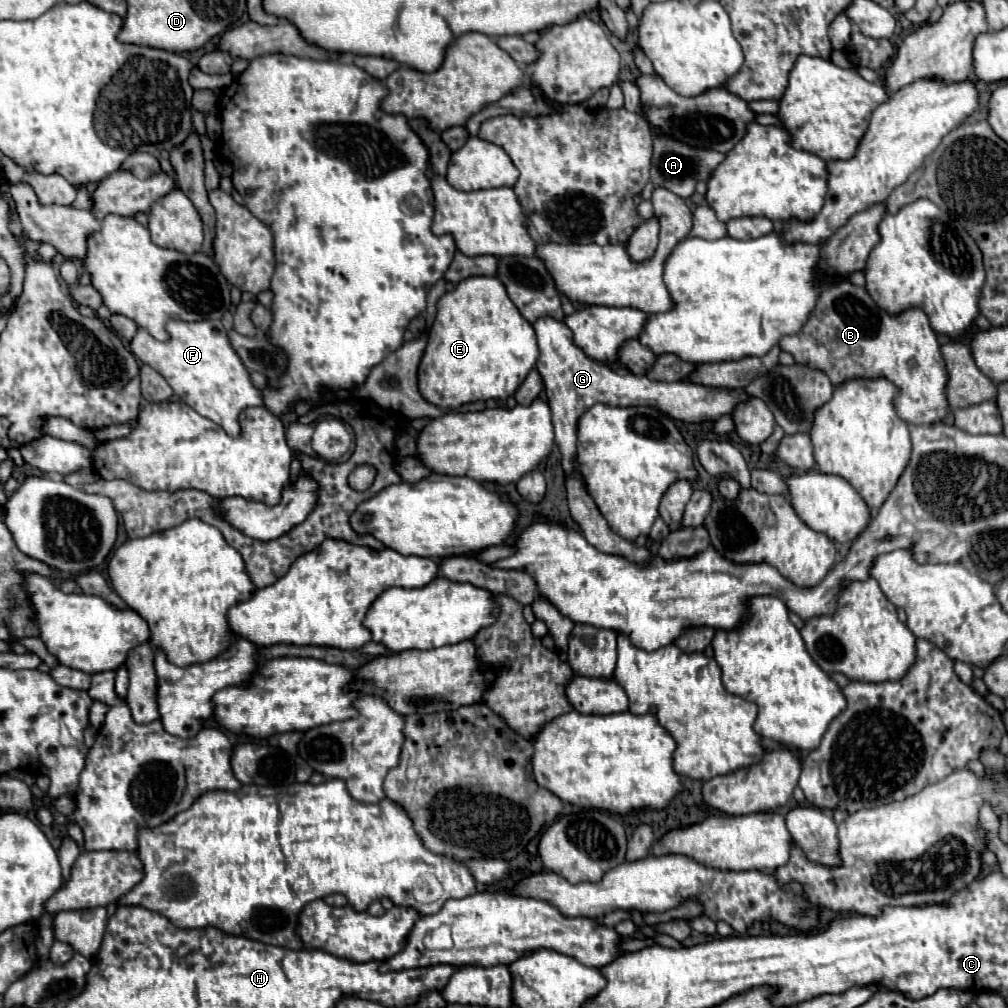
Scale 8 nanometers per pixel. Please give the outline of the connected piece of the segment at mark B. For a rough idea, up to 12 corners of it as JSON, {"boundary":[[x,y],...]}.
{"boundary":[[849,280],[827,288],[795,362],[833,386],[887,378],[907,424],[949,414],[927,314],[891,316]]}

